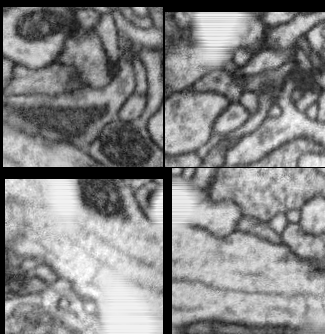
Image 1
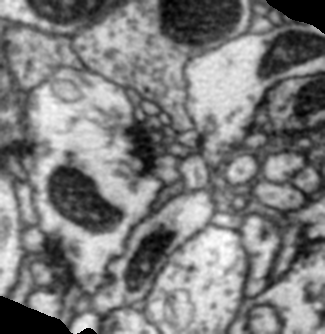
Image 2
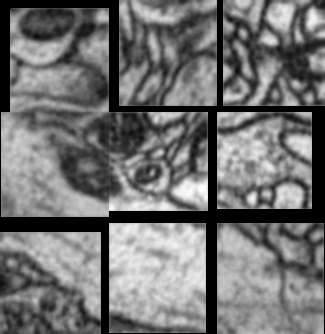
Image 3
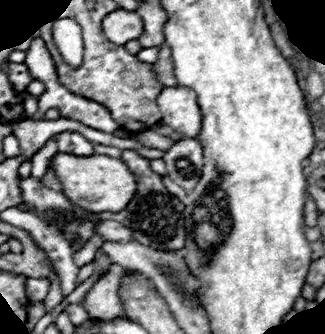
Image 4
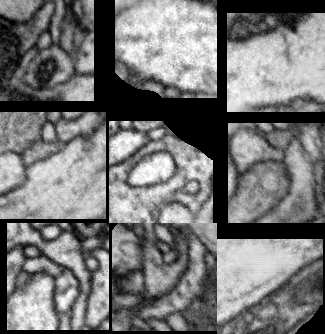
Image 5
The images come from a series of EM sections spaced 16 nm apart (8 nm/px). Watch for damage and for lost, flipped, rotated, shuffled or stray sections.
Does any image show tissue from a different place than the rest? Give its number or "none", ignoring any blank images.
2

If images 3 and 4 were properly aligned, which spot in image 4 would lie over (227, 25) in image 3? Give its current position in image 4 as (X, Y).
(28, 189)

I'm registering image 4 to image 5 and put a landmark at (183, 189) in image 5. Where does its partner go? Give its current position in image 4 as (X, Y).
(92, 13)

